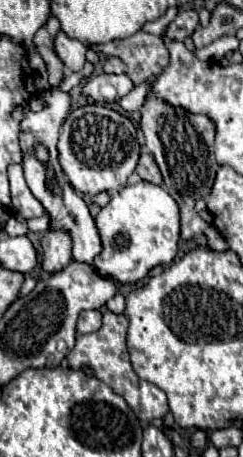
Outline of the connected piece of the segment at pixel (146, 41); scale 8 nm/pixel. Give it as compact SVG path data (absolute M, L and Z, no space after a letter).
M138 31L126 39L114 39L106 45L96 45L94 51L122 59L128 67L126 75L134 85L140 85L150 77L158 77L170 59L162 37L150 35L146 31Z

